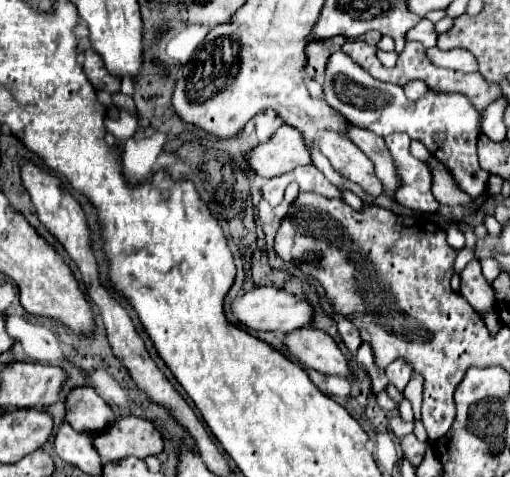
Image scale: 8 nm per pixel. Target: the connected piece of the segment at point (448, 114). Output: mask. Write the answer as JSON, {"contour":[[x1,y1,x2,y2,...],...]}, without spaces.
{"contour":[[336,51,328,59,324,71,324,99,330,107,334,107,348,121,352,121,352,125,372,129,372,133,380,133,380,137,404,131,410,135,410,139,422,141,426,149,446,165,446,169,454,175,456,183,468,195,480,197,486,191,490,173,478,165,476,155,478,113,464,95,438,95,428,91,420,101,410,103,400,85,376,81,356,61,352,61,350,55,346,55,344,51]]}

